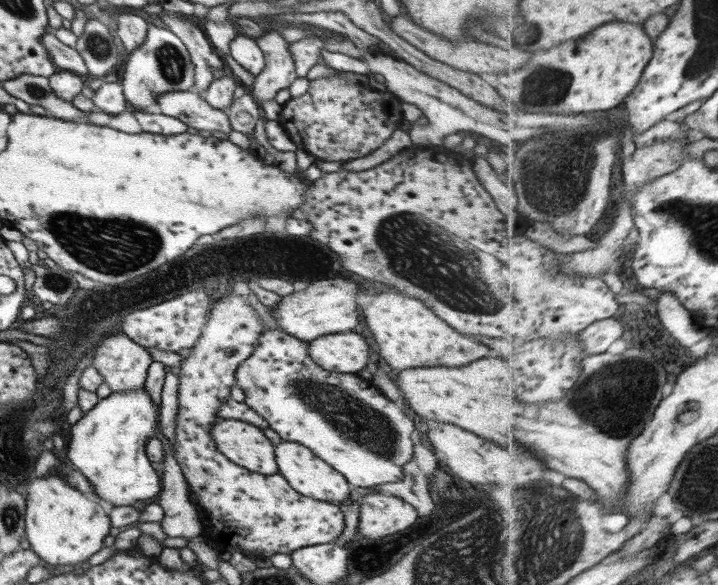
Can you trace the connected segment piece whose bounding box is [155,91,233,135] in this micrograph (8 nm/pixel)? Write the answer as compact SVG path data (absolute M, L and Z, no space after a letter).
M170 91L159 94L155 101L162 114L173 116L202 134L214 130L229 134L233 129L226 111L210 106L200 95L190 91Z

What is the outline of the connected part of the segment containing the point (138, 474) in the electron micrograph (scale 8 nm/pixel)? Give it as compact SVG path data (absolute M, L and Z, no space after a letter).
M146 388L114 392L84 414L70 430L70 441L62 456L95 486L96 494L115 506L151 502L162 490L161 478L146 456L146 443L156 435L158 408Z

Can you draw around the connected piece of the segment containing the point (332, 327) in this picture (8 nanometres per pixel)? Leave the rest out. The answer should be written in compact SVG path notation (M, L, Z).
M330 278L309 283L304 290L293 292L283 297L277 306L271 310L278 320L281 331L291 334L307 343L319 336L345 333L358 326L360 320L360 284L348 282L346 278Z

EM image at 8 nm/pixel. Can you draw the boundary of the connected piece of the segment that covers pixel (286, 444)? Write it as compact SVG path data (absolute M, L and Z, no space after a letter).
M281 441L275 446L278 473L289 482L289 485L304 496L314 500L323 500L336 504L349 502L350 483L343 474L331 468L324 460L317 458L308 448L297 442Z

